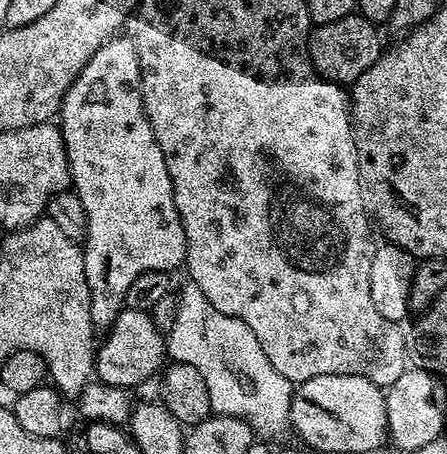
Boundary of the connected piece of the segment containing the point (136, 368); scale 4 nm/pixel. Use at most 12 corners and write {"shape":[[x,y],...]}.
{"shape":[[125,308],[95,348],[102,384],[156,377],[167,340],[149,312]]}

